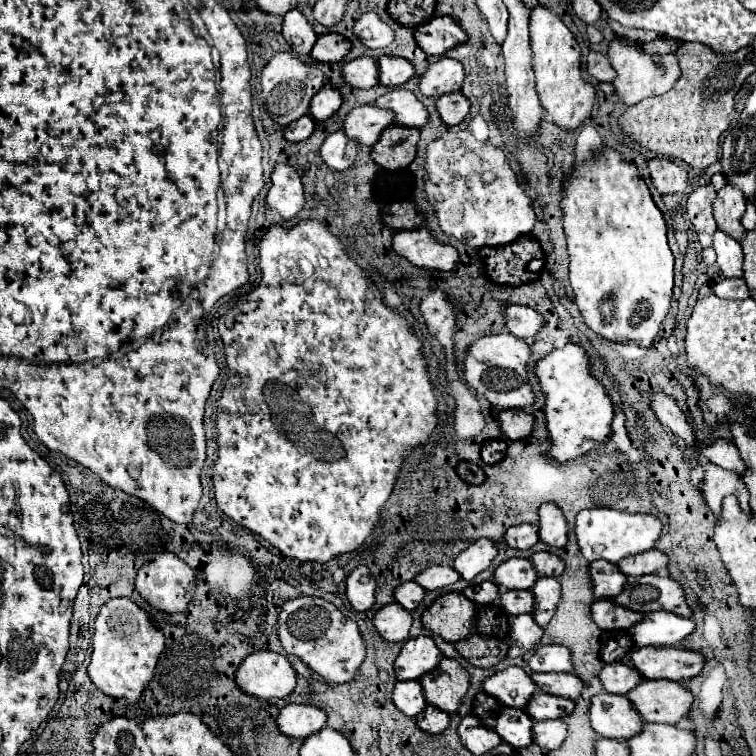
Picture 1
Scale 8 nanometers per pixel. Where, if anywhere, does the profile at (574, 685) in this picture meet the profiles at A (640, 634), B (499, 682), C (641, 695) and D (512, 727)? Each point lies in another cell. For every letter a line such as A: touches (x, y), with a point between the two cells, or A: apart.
A: apart
B: touches (533, 680)
C: apart
D: apart

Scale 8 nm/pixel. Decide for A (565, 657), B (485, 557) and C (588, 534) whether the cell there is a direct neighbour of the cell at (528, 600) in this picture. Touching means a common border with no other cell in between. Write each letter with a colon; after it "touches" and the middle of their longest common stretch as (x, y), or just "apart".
A: apart
B: apart
C: apart

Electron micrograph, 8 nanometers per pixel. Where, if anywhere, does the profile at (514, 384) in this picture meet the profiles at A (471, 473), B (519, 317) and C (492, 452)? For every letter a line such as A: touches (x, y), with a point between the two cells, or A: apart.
A: apart
B: touches (518, 336)
C: apart

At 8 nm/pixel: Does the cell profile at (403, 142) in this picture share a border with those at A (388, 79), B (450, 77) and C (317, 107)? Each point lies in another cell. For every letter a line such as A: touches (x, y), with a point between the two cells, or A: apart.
A: apart
B: apart
C: apart

